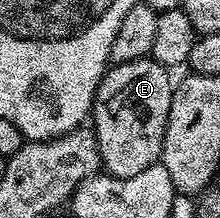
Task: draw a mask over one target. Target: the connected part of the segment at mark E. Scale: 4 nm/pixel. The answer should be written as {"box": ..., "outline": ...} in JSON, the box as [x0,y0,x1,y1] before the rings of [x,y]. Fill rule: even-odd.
{"box":[91,57,173,179],"outline":[[[152,57],[113,65],[106,70],[97,88],[91,125],[108,176],[131,179],[131,175],[141,174],[160,160],[173,98],[171,77],[170,70]]]}

